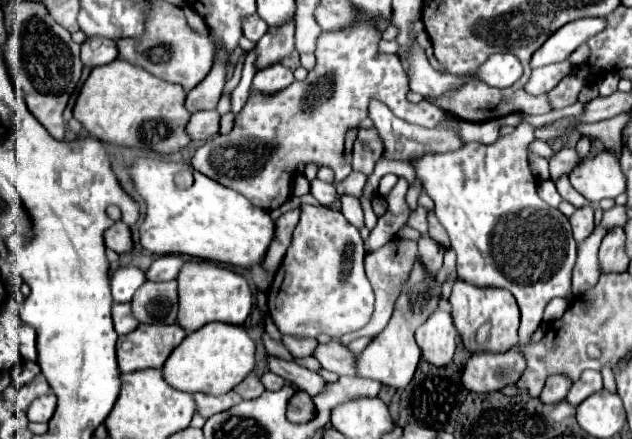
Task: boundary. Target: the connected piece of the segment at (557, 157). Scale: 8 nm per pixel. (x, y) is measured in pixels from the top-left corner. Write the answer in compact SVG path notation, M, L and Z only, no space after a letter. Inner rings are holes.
M562 147L558 153L554 153L550 157L550 175L554 179L558 179L562 173L570 173L578 163L580 163L580 159L578 159L576 151Z

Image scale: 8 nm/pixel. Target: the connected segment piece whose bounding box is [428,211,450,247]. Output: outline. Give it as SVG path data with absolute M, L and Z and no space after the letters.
M428 211L428 233L430 233L430 235L432 235L432 239L436 239L440 245L444 245L444 247L450 247L448 235L446 235L444 227L440 225L440 221L436 219L434 211Z

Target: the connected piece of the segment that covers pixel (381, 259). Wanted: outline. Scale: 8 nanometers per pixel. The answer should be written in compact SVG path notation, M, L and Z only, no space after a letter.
M392 239L388 241L382 249L374 251L374 253L368 253L366 259L364 259L364 265L366 265L366 275L372 283L372 289L376 293L376 309L374 309L374 315L370 319L370 323L366 327L362 327L360 331L354 331L354 333L348 333L348 335L342 335L338 341L340 343L350 343L352 339L358 339L358 337L376 337L390 321L390 315L392 315L392 309L394 309L394 301L398 299L400 295L400 287L406 283L408 279L408 273L412 271L412 265L414 265L414 257L416 255L408 255L408 241L406 239Z

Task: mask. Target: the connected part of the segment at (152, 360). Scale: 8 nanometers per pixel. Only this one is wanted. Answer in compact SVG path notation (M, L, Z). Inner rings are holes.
M138 325L136 331L120 337L120 341L116 345L120 373L132 373L132 371L150 369L150 367L160 369L164 365L164 361L168 359L168 355L174 351L174 347L178 347L182 343L184 337L186 337L186 331L180 325ZM122 343L130 343L130 347L124 349Z

